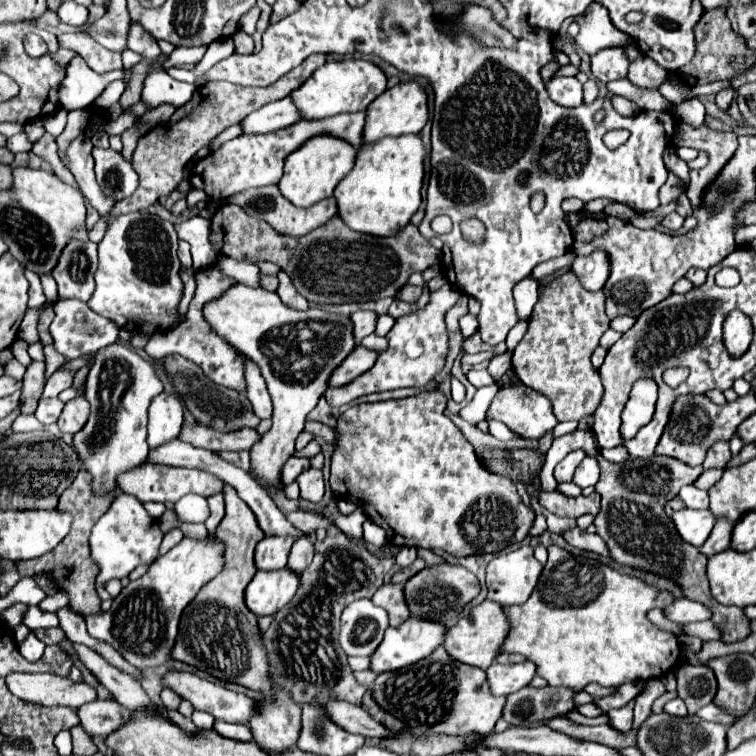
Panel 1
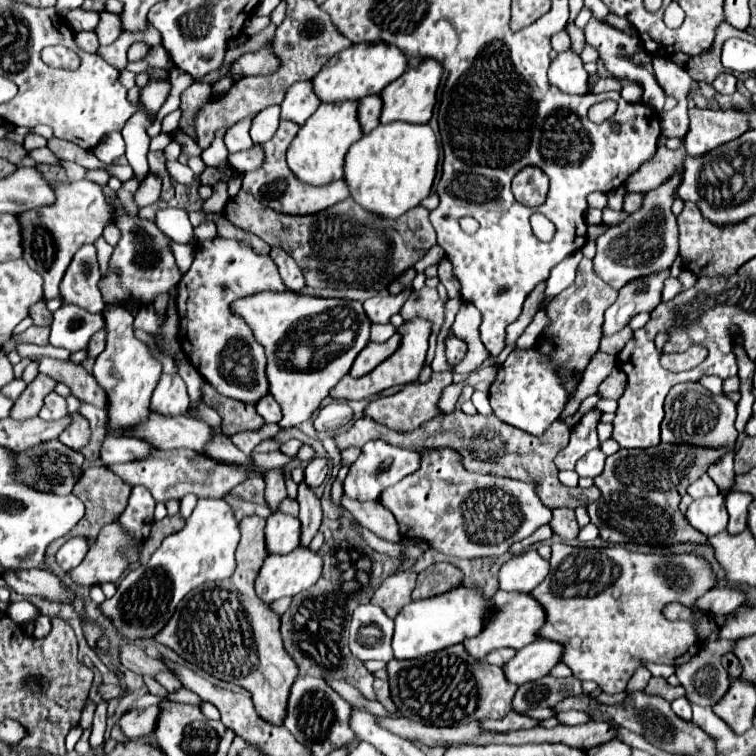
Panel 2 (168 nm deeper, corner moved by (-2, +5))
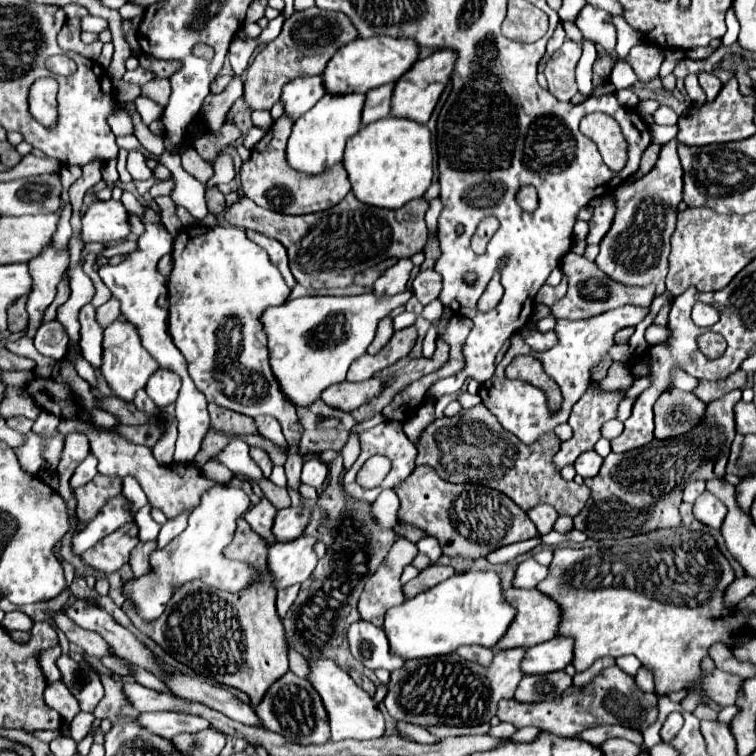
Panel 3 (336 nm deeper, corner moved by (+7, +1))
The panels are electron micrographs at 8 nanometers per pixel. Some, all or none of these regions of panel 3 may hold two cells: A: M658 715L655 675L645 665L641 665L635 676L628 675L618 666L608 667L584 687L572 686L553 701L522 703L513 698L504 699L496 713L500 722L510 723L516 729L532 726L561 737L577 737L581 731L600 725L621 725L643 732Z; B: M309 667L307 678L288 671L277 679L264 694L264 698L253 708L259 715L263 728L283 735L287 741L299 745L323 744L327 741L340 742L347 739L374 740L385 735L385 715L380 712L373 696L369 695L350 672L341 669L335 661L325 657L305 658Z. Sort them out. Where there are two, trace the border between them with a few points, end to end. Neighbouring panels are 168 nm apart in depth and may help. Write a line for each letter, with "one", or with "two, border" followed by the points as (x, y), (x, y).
A: two, border (634, 676), (635, 683), (642, 690), (655, 693)
B: two, border (307, 678), (319, 695), (323, 709), (327, 714), (329, 739)

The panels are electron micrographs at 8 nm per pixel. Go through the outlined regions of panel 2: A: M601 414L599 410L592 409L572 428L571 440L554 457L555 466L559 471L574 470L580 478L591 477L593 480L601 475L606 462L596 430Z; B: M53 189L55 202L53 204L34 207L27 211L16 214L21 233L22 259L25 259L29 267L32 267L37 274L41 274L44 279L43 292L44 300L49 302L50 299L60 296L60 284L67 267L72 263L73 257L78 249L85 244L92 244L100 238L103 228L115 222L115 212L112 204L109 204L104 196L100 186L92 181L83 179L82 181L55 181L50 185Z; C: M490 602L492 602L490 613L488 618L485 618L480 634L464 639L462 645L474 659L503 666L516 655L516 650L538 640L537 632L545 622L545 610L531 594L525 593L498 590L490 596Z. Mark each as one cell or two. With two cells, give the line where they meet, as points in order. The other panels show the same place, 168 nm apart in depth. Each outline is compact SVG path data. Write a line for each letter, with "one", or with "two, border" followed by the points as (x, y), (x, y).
A: two, border (599, 448), (589, 450), (575, 464), (574, 469)
B: one
C: two, border (515, 650), (510, 647), (499, 647), (492, 650), (484, 660)

